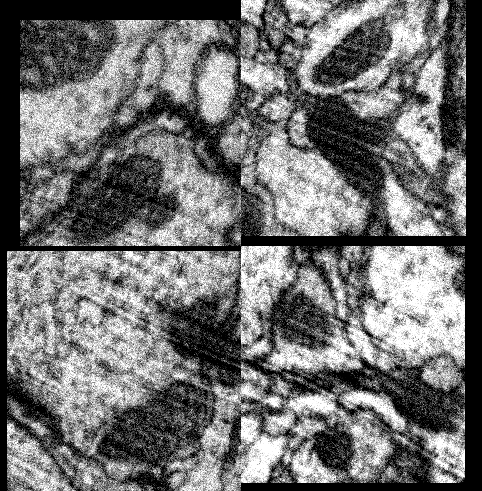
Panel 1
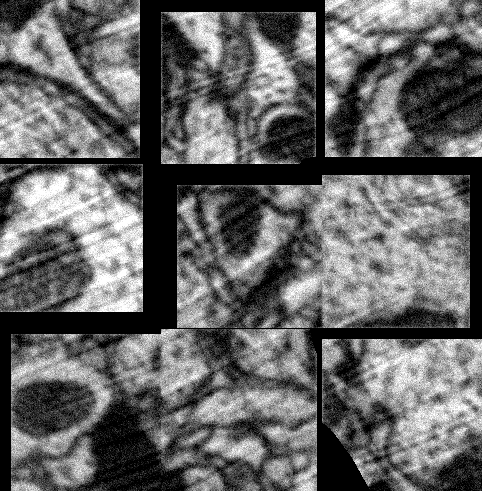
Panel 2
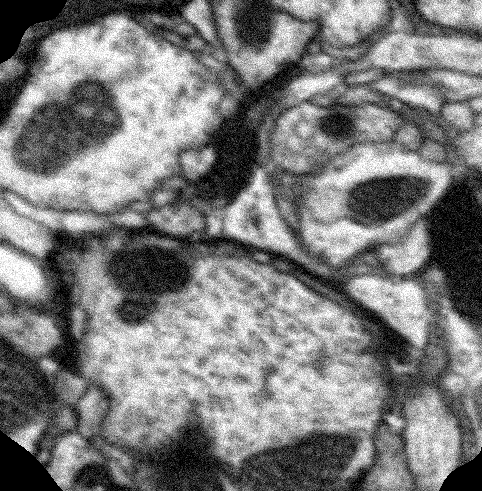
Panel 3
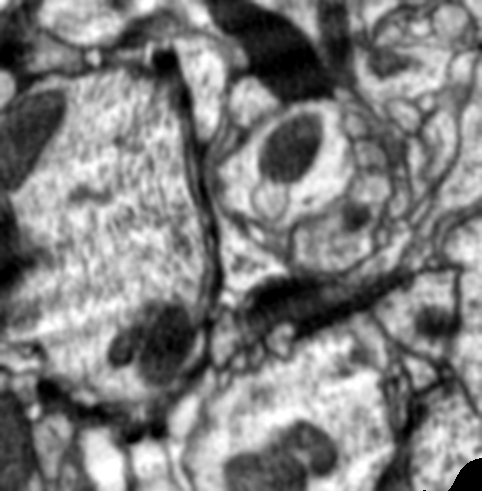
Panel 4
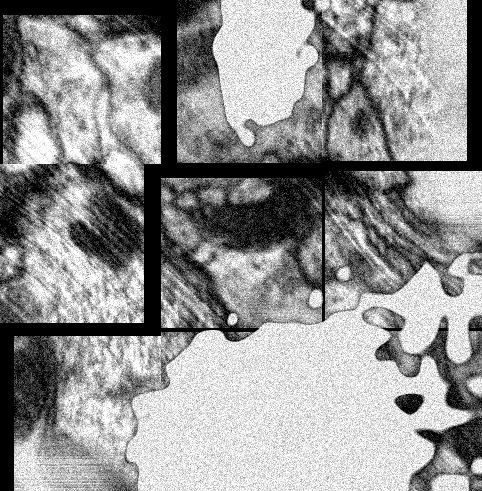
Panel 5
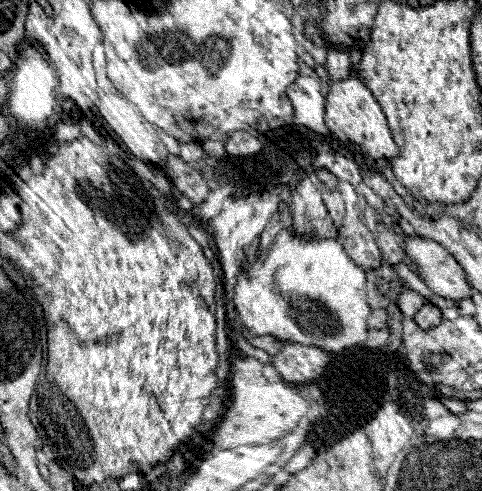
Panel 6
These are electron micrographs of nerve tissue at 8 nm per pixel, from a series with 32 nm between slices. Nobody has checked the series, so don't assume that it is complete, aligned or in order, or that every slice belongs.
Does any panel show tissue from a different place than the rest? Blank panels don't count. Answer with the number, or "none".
none

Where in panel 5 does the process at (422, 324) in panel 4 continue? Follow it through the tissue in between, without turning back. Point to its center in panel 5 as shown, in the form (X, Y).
(355, 133)

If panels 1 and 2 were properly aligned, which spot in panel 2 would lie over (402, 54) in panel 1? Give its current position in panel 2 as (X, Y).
(25, 452)

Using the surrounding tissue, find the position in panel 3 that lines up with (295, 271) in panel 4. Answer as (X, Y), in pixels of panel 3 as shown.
(262, 161)

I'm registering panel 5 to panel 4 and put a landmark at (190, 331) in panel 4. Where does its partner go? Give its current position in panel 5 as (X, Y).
(137, 228)

